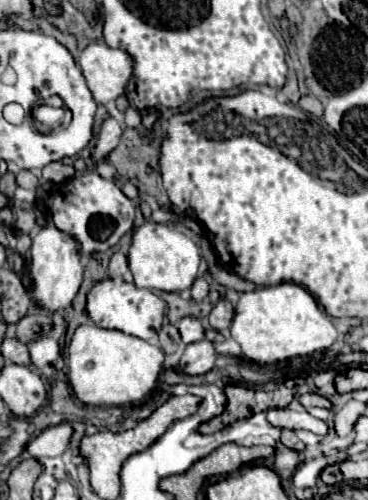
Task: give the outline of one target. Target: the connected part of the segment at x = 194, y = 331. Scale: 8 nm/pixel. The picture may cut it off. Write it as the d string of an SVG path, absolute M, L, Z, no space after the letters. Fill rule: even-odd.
M183 317L177 323L177 329L181 333L181 341L183 343L195 343L195 341L201 341L205 337L203 335L203 327L201 327L199 319L195 319L195 317Z

